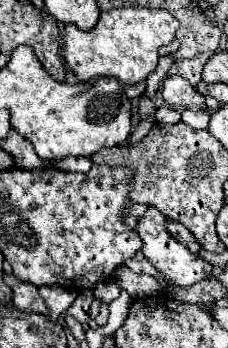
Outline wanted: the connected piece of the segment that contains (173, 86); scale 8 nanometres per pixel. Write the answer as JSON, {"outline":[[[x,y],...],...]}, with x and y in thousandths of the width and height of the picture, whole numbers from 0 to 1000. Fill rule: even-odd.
{"outline":[[[741,218],[741,224],[724,224],[706,264],[715,264],[715,287],[741,305],[768,305],[768,310],[803,310],[803,305],[864,305],[864,310],[882,310],[882,305],[899,305],[890,270],[873,270],[794,218]]]}

